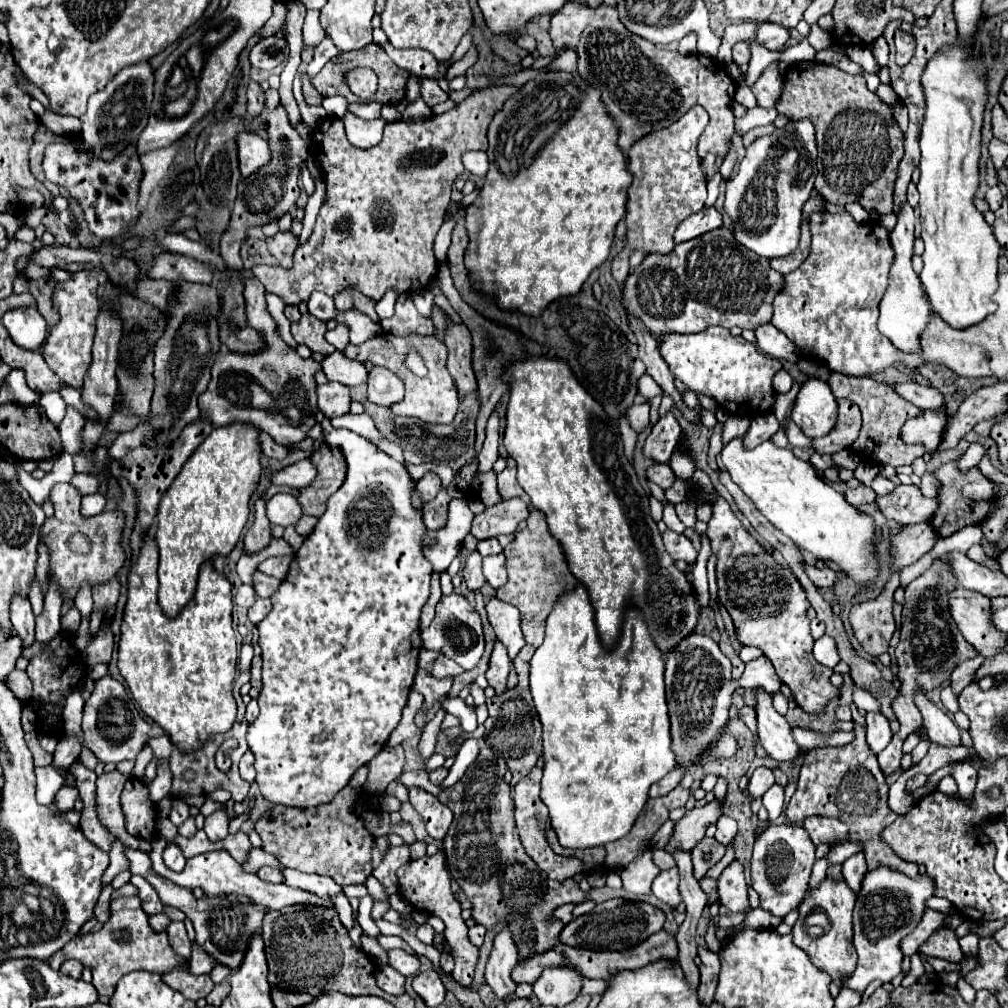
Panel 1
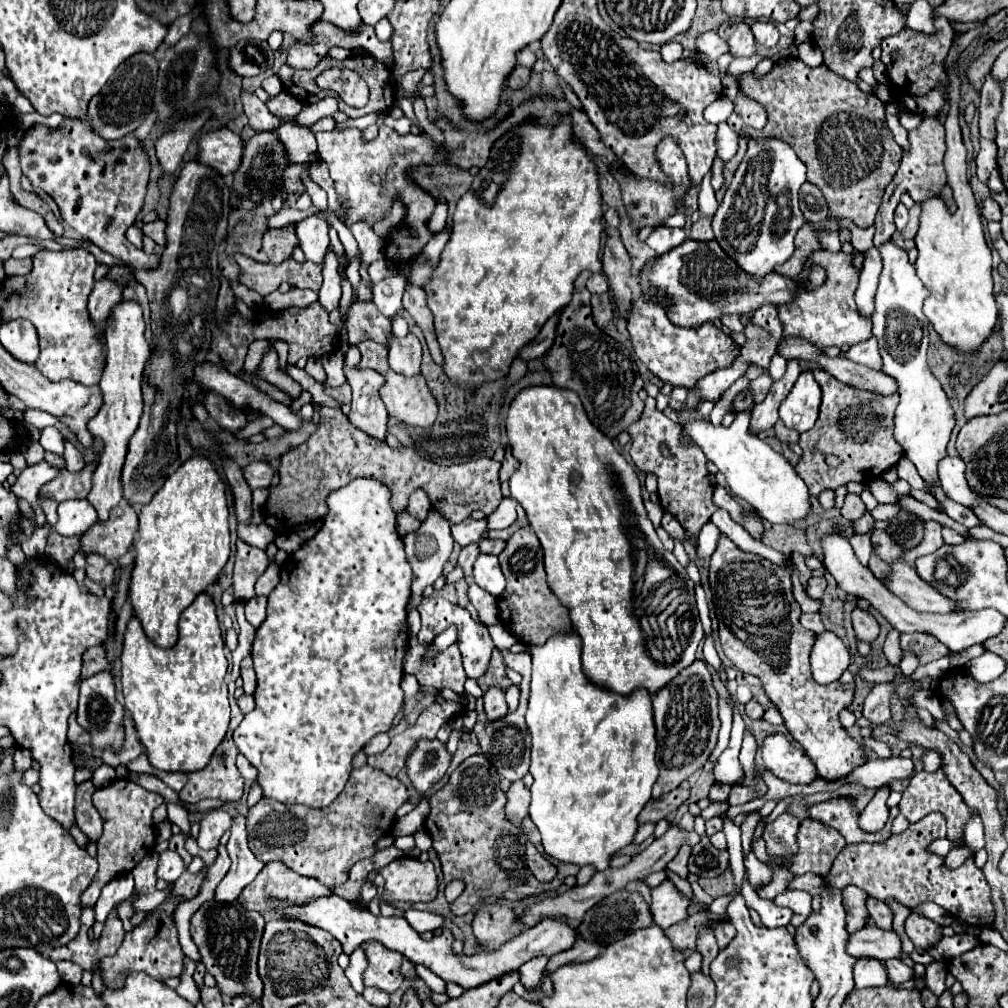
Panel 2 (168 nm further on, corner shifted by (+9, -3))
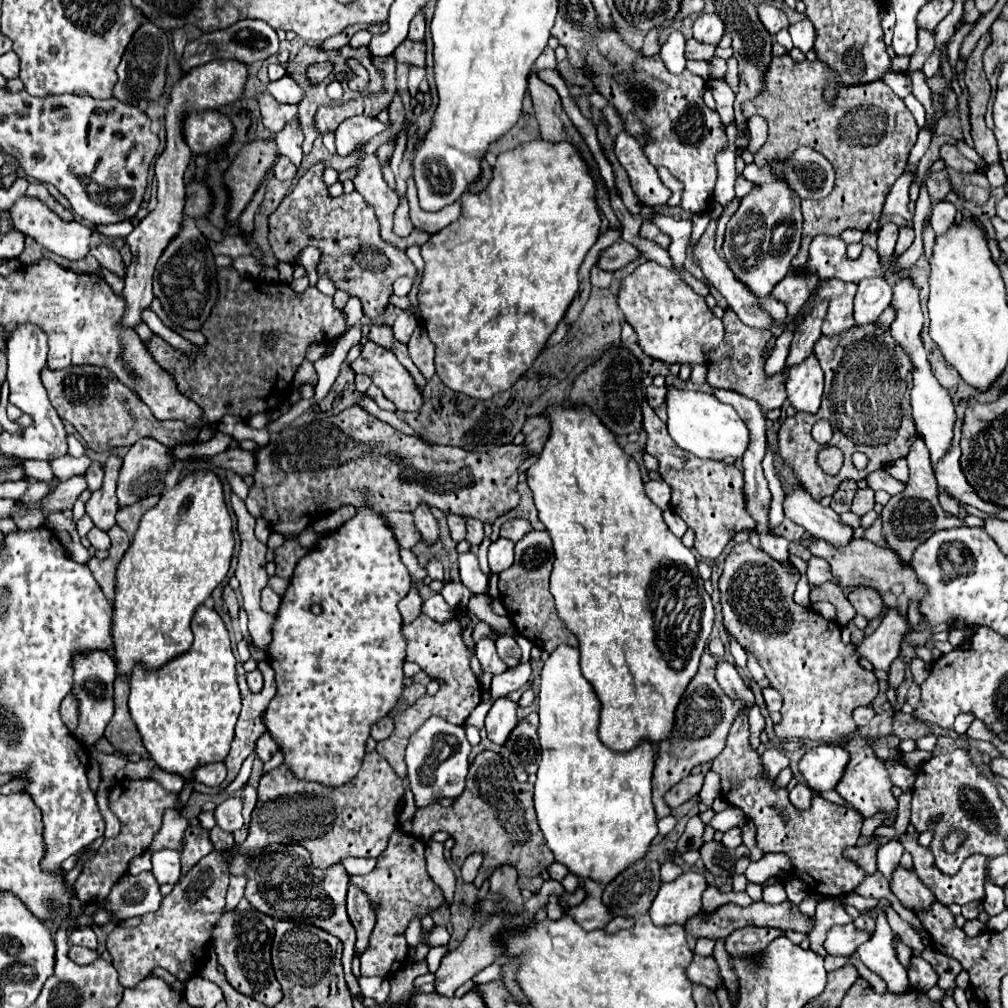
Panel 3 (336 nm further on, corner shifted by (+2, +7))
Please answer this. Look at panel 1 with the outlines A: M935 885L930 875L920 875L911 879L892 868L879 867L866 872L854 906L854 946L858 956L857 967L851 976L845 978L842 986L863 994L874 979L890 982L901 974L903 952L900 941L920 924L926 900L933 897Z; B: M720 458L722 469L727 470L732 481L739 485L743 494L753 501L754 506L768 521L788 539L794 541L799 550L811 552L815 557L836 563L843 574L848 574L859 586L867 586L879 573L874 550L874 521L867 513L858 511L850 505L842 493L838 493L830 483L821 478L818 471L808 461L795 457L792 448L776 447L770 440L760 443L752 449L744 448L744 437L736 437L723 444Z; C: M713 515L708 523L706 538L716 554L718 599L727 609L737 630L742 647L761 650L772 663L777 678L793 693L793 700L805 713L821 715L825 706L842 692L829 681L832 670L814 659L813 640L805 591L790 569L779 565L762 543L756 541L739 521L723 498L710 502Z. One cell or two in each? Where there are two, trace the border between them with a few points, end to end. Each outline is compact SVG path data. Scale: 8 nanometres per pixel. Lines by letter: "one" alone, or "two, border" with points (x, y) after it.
A: one
B: one
C: one

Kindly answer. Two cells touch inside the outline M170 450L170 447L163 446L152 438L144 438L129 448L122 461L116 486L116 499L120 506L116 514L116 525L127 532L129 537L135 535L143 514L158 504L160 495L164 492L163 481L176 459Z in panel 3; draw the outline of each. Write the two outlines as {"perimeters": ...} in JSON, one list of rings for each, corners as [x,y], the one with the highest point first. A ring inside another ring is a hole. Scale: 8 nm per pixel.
{"perimeters":[[[[152,438],[138,440],[138,443],[129,448],[122,461],[116,486],[116,499],[118,499],[120,508],[131,506],[147,496],[161,495],[164,492],[163,481],[176,459],[170,450],[170,447],[163,446]]],[[[160,495],[147,496],[143,500],[138,500],[131,506],[120,508],[116,514],[116,525],[119,525],[124,532],[133,537],[140,524],[143,514],[158,504]]]]}

